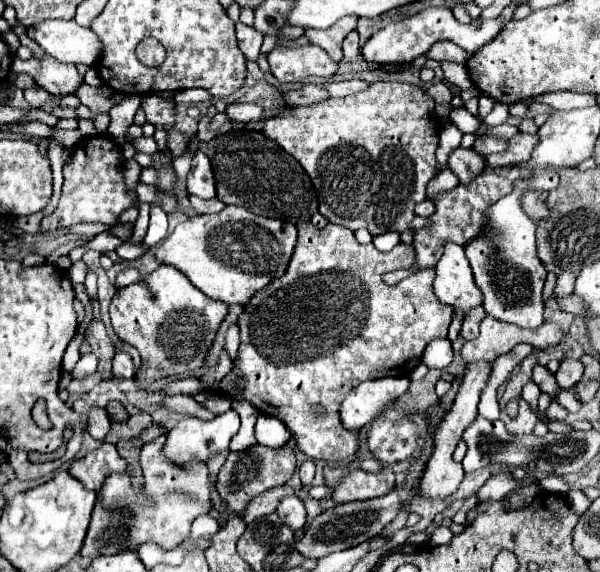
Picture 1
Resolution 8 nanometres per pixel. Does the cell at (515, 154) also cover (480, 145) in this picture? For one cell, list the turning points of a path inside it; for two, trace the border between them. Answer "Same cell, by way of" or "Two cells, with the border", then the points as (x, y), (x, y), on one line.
Two cells, with the border (485, 162), (491, 154), (506, 152), (506, 149), (508, 149), (508, 140)

